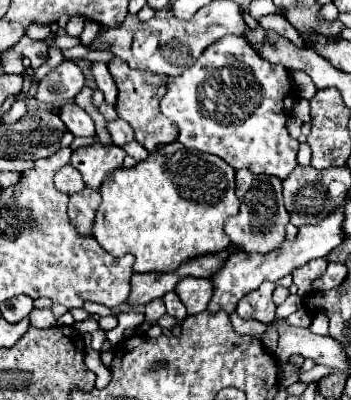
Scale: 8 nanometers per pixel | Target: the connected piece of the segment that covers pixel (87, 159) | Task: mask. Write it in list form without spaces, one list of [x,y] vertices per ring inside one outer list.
[[[97,142],[89,148],[75,150],[71,156],[71,164],[81,172],[83,182],[91,190],[99,190],[107,176],[111,176],[115,170],[123,168],[123,158],[125,158],[123,148],[103,146],[101,142]]]

